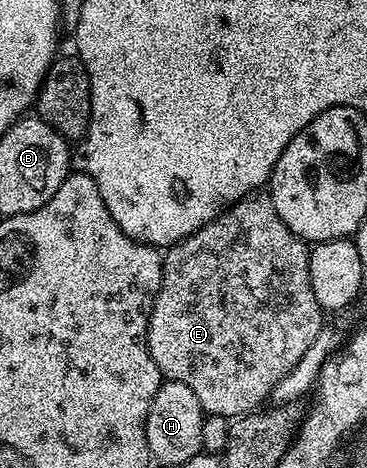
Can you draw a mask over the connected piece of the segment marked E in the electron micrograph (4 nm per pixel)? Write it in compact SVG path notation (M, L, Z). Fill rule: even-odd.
M254 192L248 194L243 200L239 200L234 206L228 206L215 220L211 220L203 228L199 228L191 236L187 236L182 242L175 243L164 251L161 267L161 287L153 301L153 310L149 314L149 327L147 328L147 348L151 352L151 360L159 368L159 372L168 381L187 384L195 397L199 399L201 409L206 415L217 418L229 418L236 420L251 414L254 410L264 407L270 401L273 389L302 359L303 354L314 343L323 327L323 311L319 300L315 300L315 291L311 288L311 272L309 271L310 247L305 239L295 236L287 224L275 212L273 197L267 192Z

